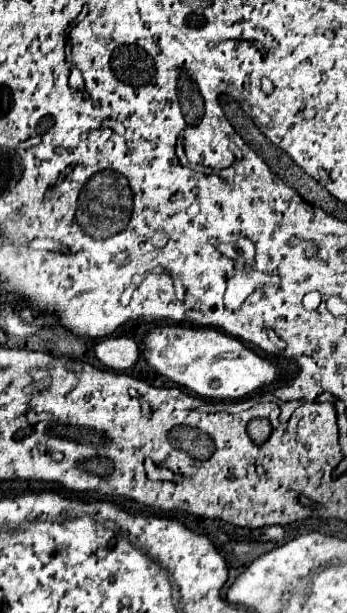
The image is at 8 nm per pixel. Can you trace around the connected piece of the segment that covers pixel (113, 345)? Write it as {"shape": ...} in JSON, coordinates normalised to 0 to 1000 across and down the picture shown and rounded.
{"shape":[[[352,548],[352,551],[300,551],[277,561],[271,574],[277,574],[277,584],[300,597],[311,597],[334,607],[380,600],[403,584],[403,564],[380,551],[363,551],[363,548]]]}

